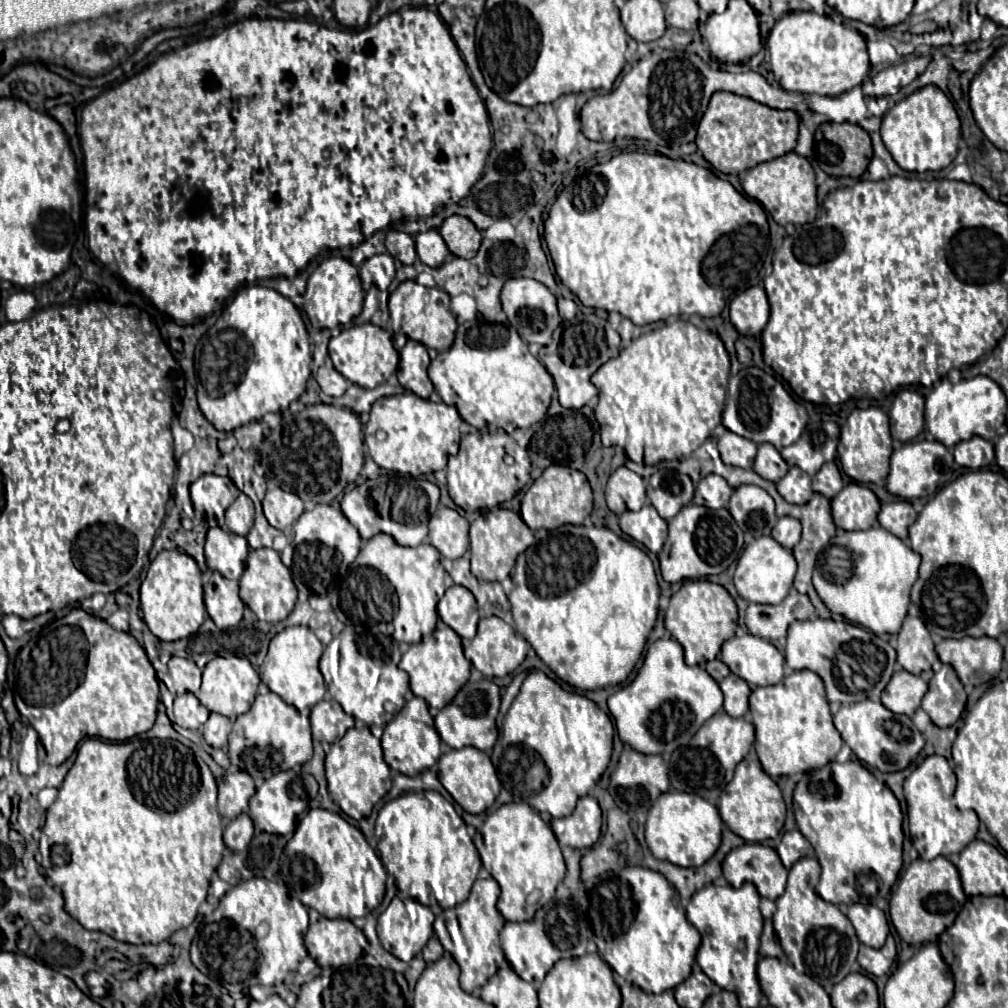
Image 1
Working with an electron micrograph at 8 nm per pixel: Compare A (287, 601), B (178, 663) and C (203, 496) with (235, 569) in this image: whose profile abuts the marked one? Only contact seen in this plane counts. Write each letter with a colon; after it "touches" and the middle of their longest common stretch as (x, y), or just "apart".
A: touches (244, 564)
B: apart
C: touches (217, 526)

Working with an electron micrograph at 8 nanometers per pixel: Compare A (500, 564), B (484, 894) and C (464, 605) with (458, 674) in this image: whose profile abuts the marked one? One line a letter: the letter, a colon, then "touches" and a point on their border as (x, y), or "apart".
A: apart
B: apart
C: touches (454, 631)

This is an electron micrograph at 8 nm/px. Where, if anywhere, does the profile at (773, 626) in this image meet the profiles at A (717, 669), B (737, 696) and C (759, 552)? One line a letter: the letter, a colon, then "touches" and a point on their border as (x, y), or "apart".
A: apart
B: apart
C: touches (769, 603)

